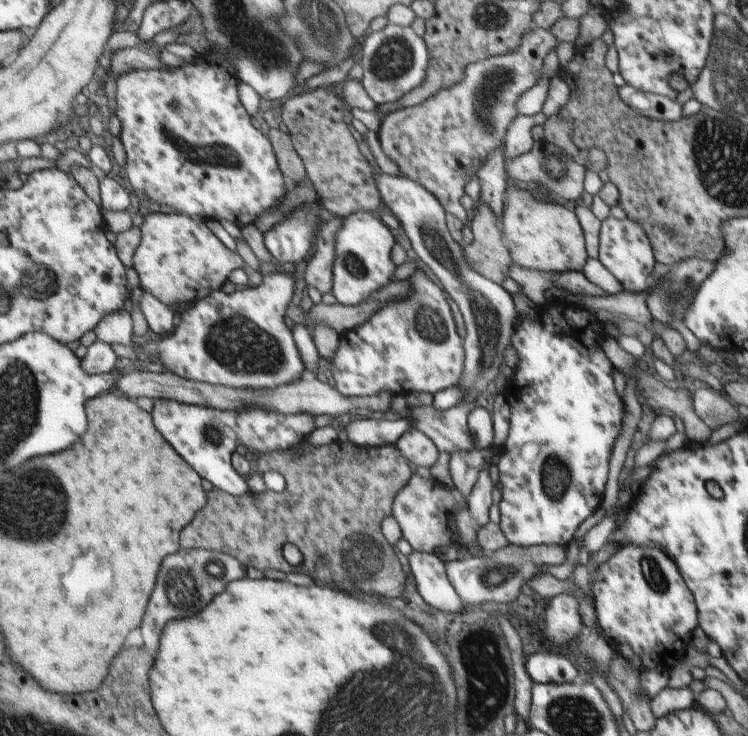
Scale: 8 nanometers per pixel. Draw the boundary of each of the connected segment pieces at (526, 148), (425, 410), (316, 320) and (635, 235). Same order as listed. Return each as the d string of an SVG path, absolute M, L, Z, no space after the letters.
M542 112L533 116L516 116L507 129L503 160L510 160L510 158L516 158L516 156L530 152L534 145L531 134L533 127L544 125L546 120L547 118Z
M459 402L452 408L438 411L436 406L406 406L406 412L400 414L420 432L427 433L441 451L464 452L474 449L472 434L468 430L468 416L478 405L476 402Z
M407 280L396 281L394 284L389 282L380 292L374 292L372 296L368 296L368 300L360 302L356 306L344 306L338 302L327 305L321 302L312 306L310 311L305 313L305 317L308 325L312 324L315 327L318 324L326 324L328 328L334 328L341 335L364 324L388 301L408 296L408 292L410 292L410 282Z
M613 216L601 221L599 232L599 261L622 284L624 292L644 292L656 264L651 238L644 232L644 225L636 220L617 219Z

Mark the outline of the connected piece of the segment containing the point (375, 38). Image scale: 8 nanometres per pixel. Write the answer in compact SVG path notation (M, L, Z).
M388 24L380 31L369 31L364 40L358 58L364 72L361 85L372 97L374 105L394 104L428 80L432 52L427 41L416 34L412 27Z

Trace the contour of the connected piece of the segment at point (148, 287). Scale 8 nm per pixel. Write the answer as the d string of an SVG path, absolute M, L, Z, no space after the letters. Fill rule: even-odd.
M153 213L149 214L145 218L145 223L142 225L144 230L144 240L136 253L135 267L142 279L142 289L145 292L150 292L152 296L155 296L168 304L168 306L174 306L176 312L183 313L188 308L184 308L184 304L195 304L199 300L206 298L211 294L212 290L222 289L222 284L226 282L228 274L236 268L244 268L246 265L242 256L238 254L238 251L228 250L210 230L204 222L200 220L194 220L191 216L181 214L161 214Z

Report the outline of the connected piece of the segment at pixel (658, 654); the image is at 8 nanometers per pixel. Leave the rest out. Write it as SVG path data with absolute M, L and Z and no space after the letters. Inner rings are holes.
M628 544L619 548L595 572L591 582L592 600L596 613L596 628L615 646L628 646L646 664L656 658L656 662L668 662L668 658L684 656L690 646L692 630L699 624L698 605L694 604L694 594L690 594L687 582L679 572L679 567L661 550L652 546Z

